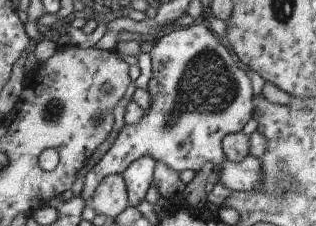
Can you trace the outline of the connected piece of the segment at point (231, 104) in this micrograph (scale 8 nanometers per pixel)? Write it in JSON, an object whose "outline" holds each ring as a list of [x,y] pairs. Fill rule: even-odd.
{"outline":[[[199,21],[185,29],[177,27],[155,42],[150,56],[152,75],[146,88],[151,94],[149,113],[144,115],[137,125],[125,124],[100,162],[86,173],[80,196],[87,200],[88,204],[104,177],[109,174],[122,174],[129,165],[145,154],[178,172],[199,171],[209,162],[219,168],[226,161],[226,155],[222,150],[222,139],[233,132],[243,131],[247,122],[253,117],[254,99],[251,80],[239,69],[238,62],[233,59],[225,44],[219,43],[216,34],[207,24]]]}

